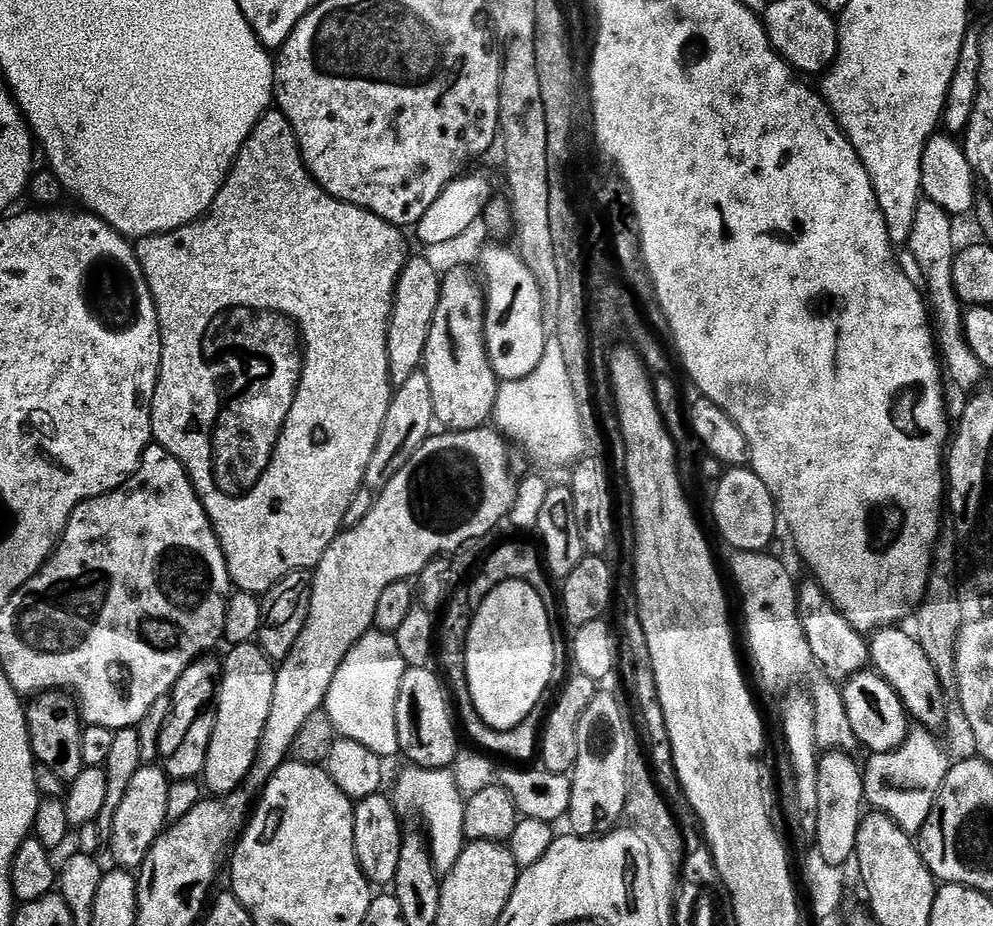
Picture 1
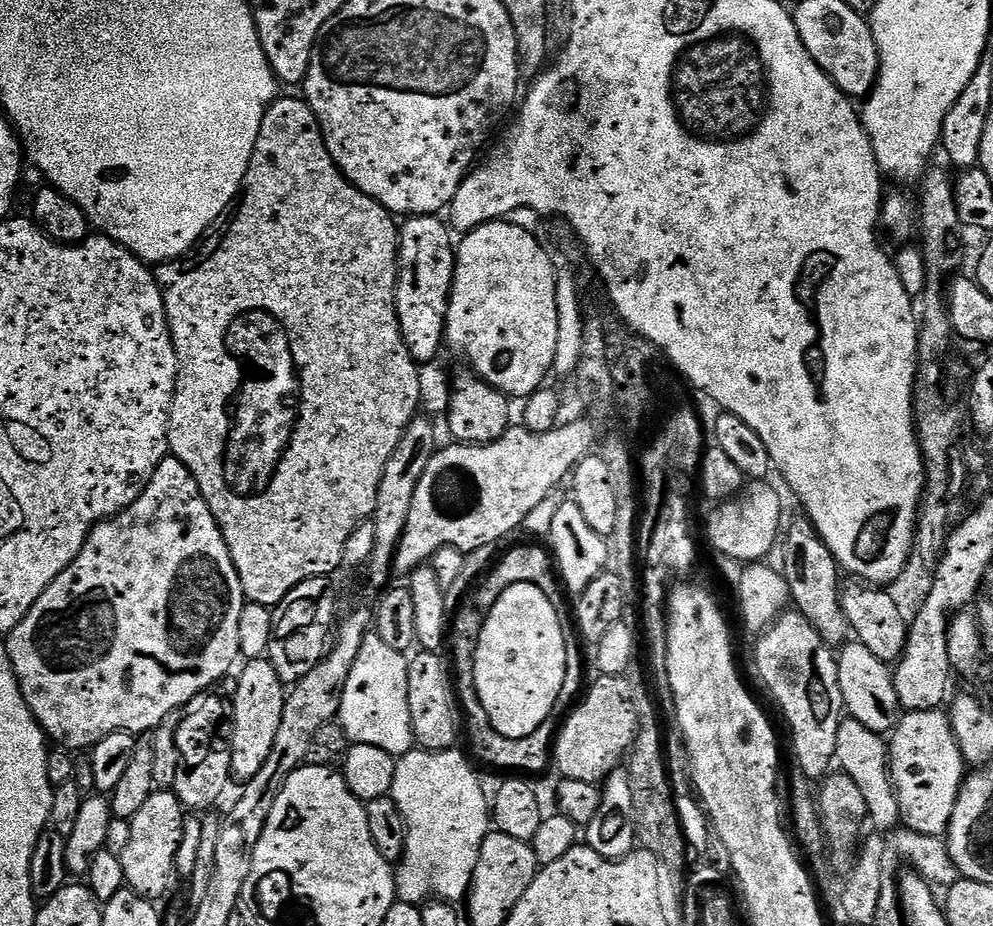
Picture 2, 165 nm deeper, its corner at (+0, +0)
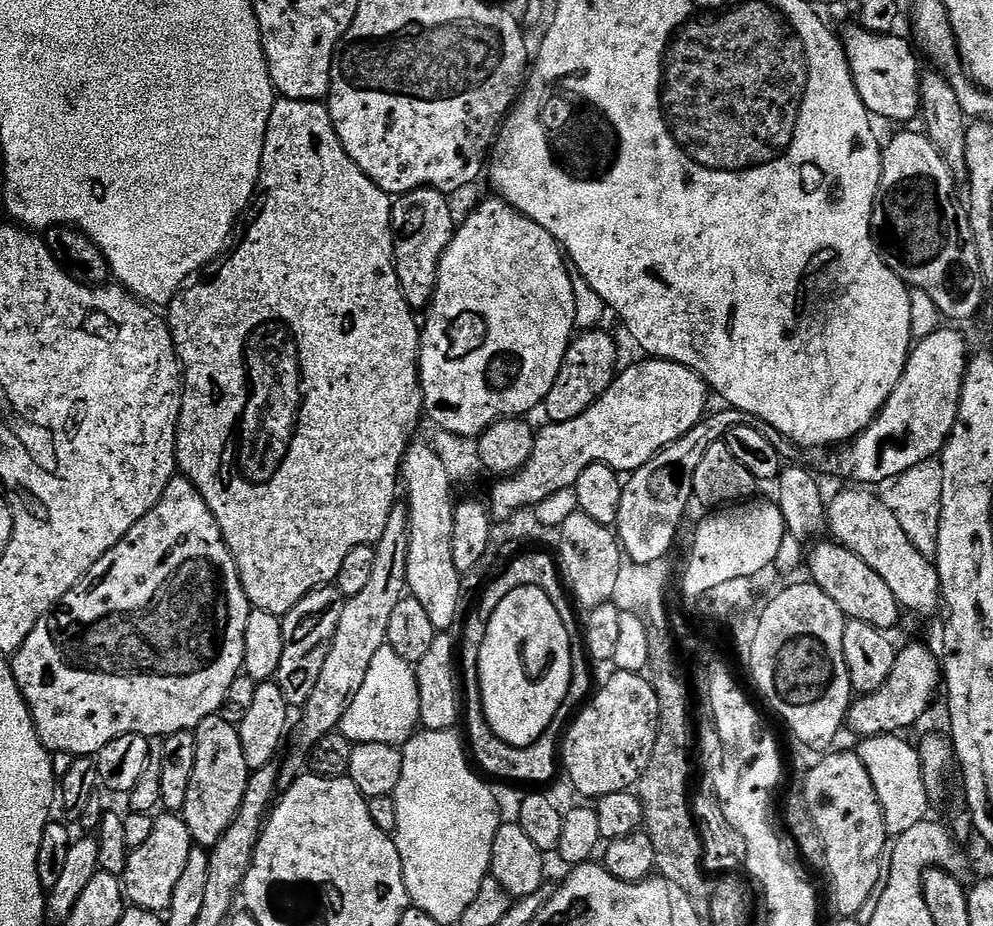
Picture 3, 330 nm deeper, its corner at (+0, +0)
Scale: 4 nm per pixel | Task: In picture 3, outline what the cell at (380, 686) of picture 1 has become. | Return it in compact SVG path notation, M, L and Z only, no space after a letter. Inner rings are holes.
M385 644L370 661L366 678L363 679L355 698L348 704L338 730L353 745L378 744L401 747L417 731L419 721L415 669L411 663L400 658L388 644Z

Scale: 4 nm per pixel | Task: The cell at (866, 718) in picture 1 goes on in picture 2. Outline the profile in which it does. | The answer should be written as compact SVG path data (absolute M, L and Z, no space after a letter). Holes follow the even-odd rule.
M848 642L843 645L838 656L838 686L842 690L845 713L851 719L862 722L866 730L888 734L900 723L902 709L893 669L885 661L876 658L864 644Z

